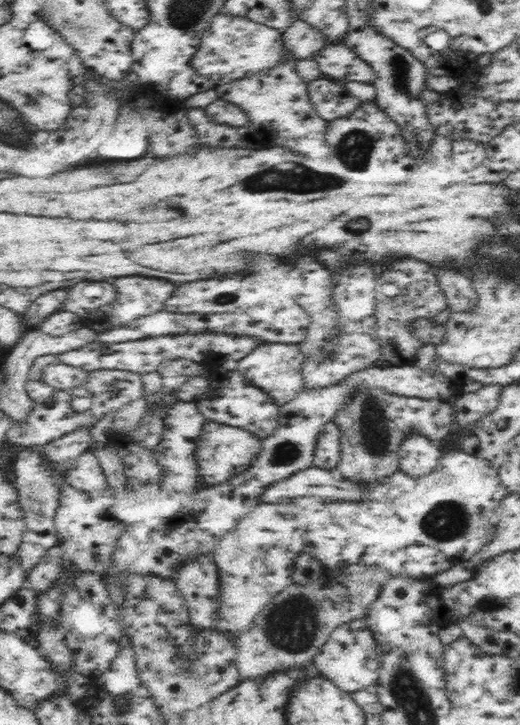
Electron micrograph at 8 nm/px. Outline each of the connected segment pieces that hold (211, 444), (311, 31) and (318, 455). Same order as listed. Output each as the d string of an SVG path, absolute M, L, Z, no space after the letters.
M206 420L202 431L196 440L196 467L200 472L199 480L202 486L218 486L227 482L228 478L240 474L242 470L250 468L260 454L261 439L258 440L248 430L227 424L220 424L212 420Z
M298 18L281 32L283 44L300 59L314 58L326 45L329 38L320 29L313 27L303 18Z
M327 422L317 434L312 465L321 469L333 469L340 462L339 428L333 422Z

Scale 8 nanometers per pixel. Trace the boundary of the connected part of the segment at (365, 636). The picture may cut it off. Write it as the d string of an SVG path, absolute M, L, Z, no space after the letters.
M364 620L340 624L314 656L313 668L324 674L324 677L330 678L343 692L360 692L362 688L373 690L380 672L380 656L376 656L376 646L373 632L368 630L368 624L364 624Z

